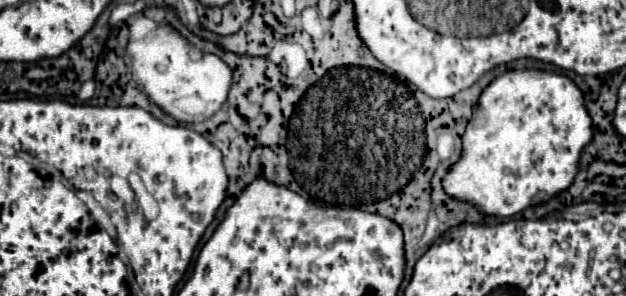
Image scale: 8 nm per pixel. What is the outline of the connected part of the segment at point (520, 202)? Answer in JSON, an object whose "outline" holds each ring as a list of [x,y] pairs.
{"outline":[[[508,71],[494,79],[480,95],[474,107],[474,117],[462,139],[464,153],[444,177],[446,193],[476,205],[486,215],[512,217],[570,187],[578,169],[580,151],[592,141],[592,119],[584,107],[582,91],[566,75],[546,71]]]}

